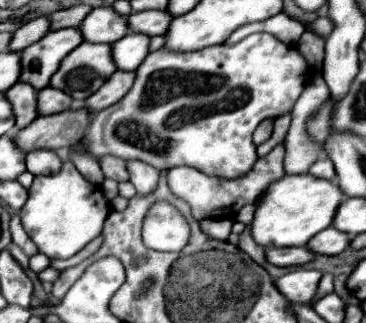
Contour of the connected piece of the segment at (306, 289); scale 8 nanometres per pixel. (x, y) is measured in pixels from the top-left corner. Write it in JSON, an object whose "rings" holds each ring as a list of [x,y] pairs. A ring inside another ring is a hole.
{"rings":[[[295,270],[295,272],[289,272],[285,276],[281,276],[275,284],[279,288],[279,292],[291,300],[291,302],[311,302],[311,298],[315,296],[317,292],[317,284],[321,280],[321,272],[317,270]]]}

